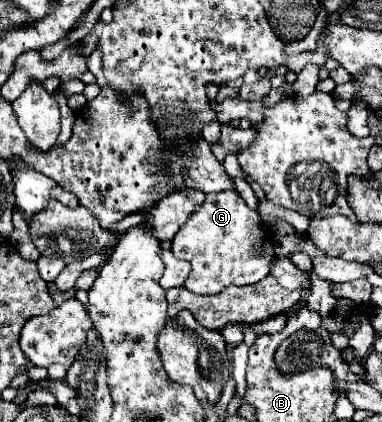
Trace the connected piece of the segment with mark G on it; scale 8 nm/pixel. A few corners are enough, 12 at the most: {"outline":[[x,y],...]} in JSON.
{"outline":[[237,192],[207,194],[171,250],[201,296],[265,278],[275,258]]}

